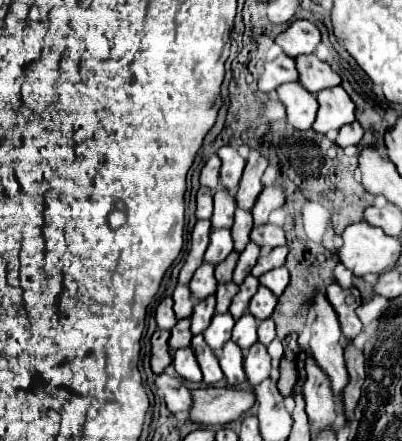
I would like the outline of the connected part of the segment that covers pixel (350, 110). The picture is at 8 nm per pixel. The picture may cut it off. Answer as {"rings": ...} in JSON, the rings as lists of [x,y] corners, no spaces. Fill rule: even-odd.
{"rings":[[[341,86],[317,92],[317,100],[319,112],[313,122],[315,132],[327,134],[329,130],[339,130],[343,124],[355,120],[355,104]]]}

